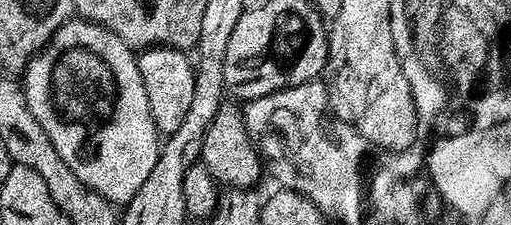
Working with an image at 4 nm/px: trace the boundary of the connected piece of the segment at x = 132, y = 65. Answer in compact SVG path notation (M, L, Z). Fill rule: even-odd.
M72 18L63 23L51 35L51 41L27 63L21 76L21 83L29 110L33 110L33 118L37 118L37 122L41 122L45 134L49 134L49 142L53 142L57 154L67 163L69 170L73 170L73 174L77 174L77 178L85 187L92 188L94 192L101 194L110 204L116 206L128 204L133 198L133 194L137 194L137 190L145 182L145 178L149 178L153 166L157 166L161 147L161 134L156 130L153 118L149 114L149 97L145 95L145 82L141 82L139 62L132 48L125 42L121 42L121 38L117 38L117 34L105 30L105 26L94 24L91 20Z

